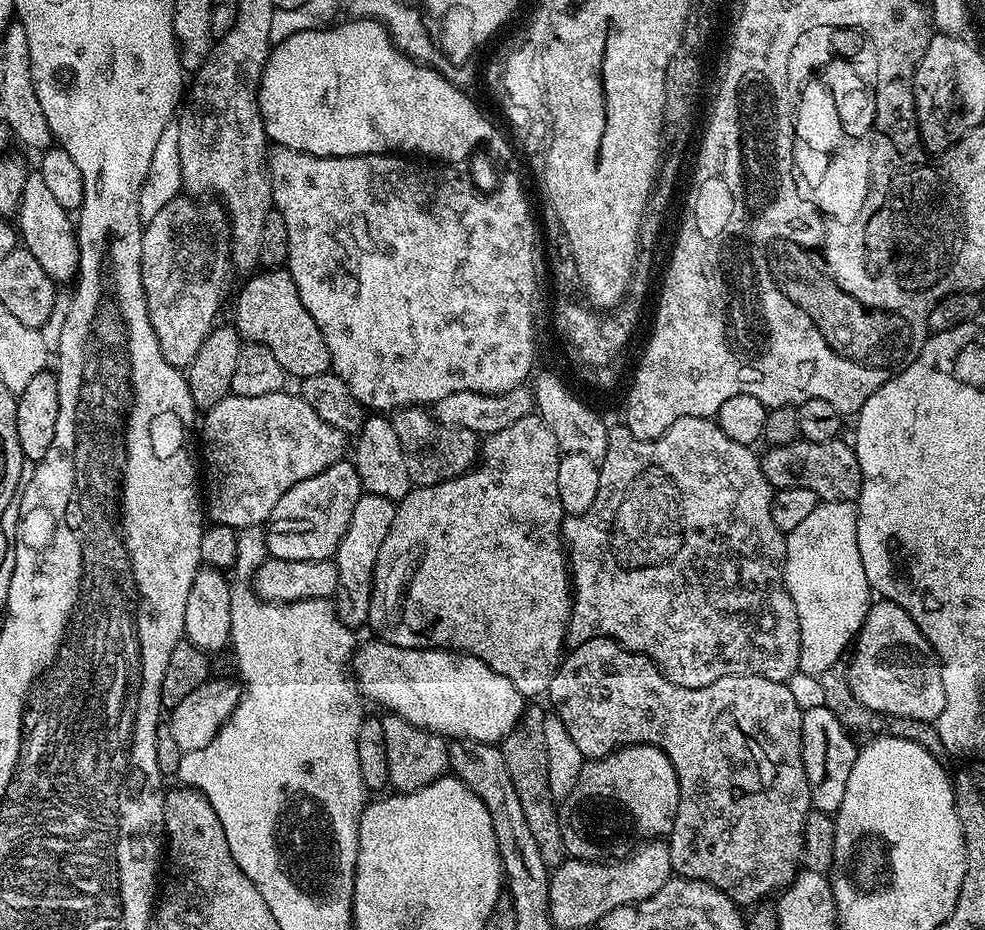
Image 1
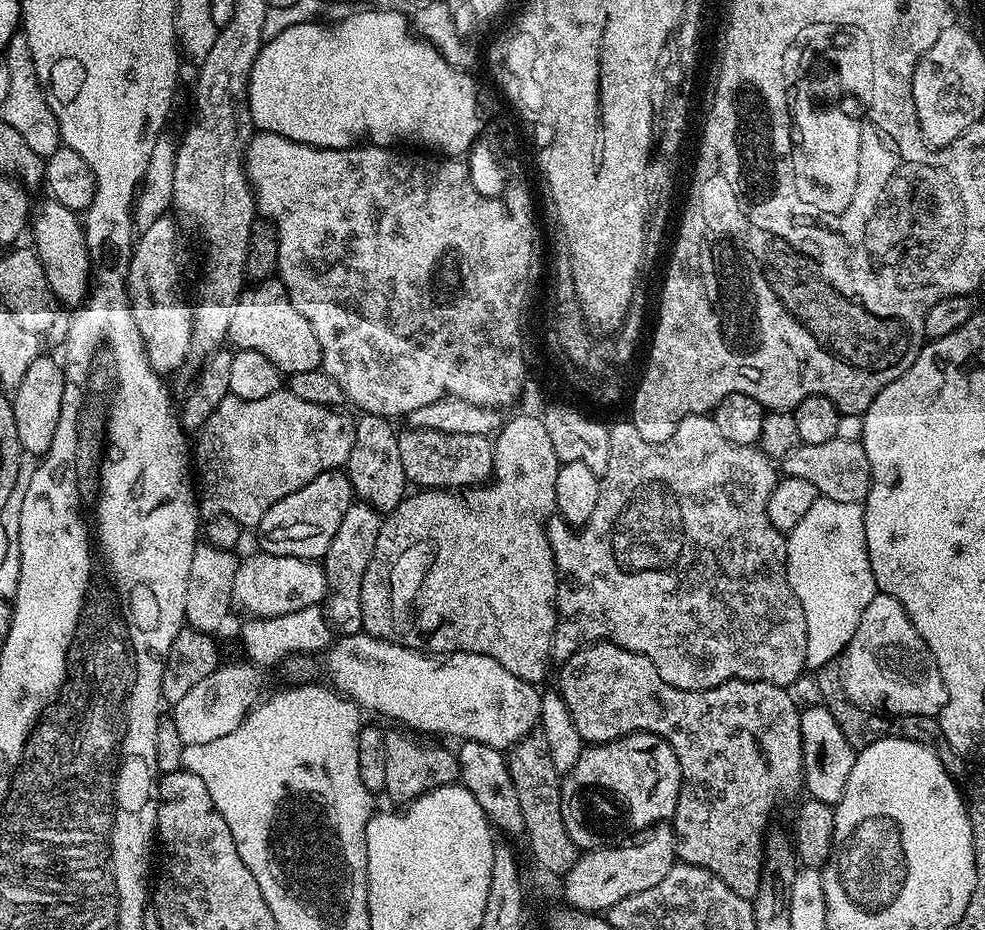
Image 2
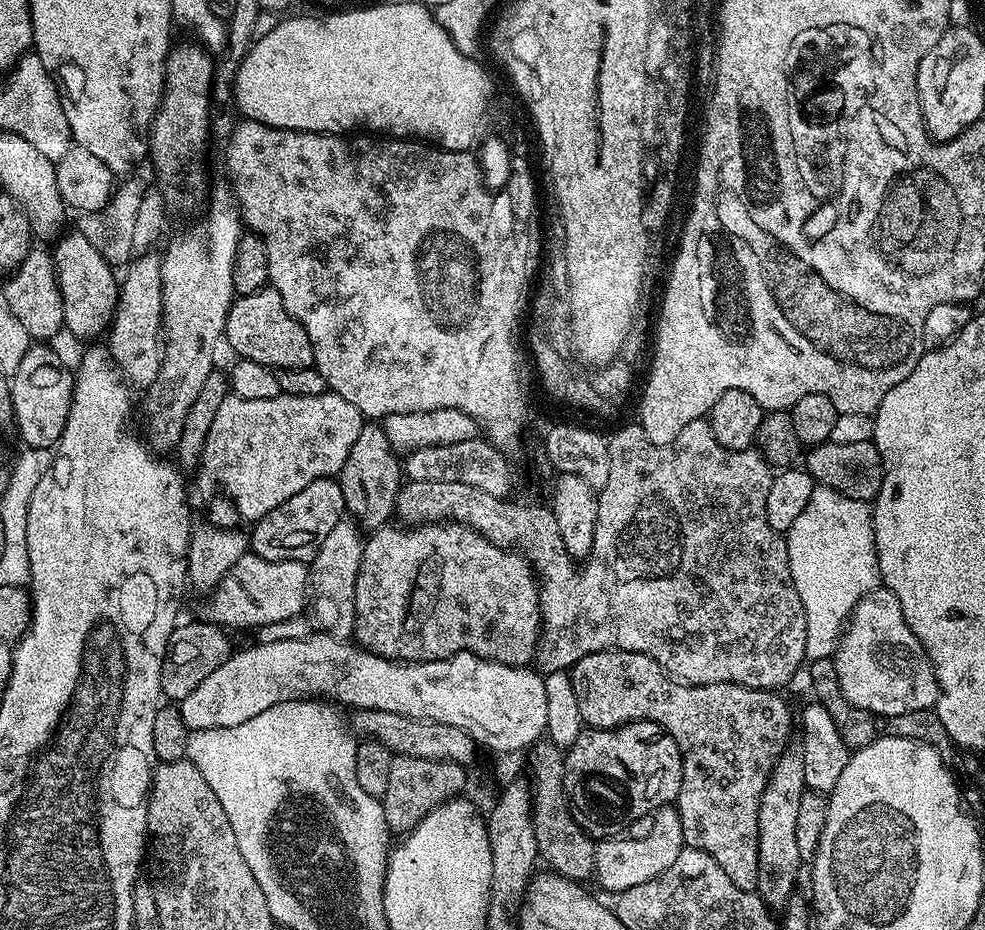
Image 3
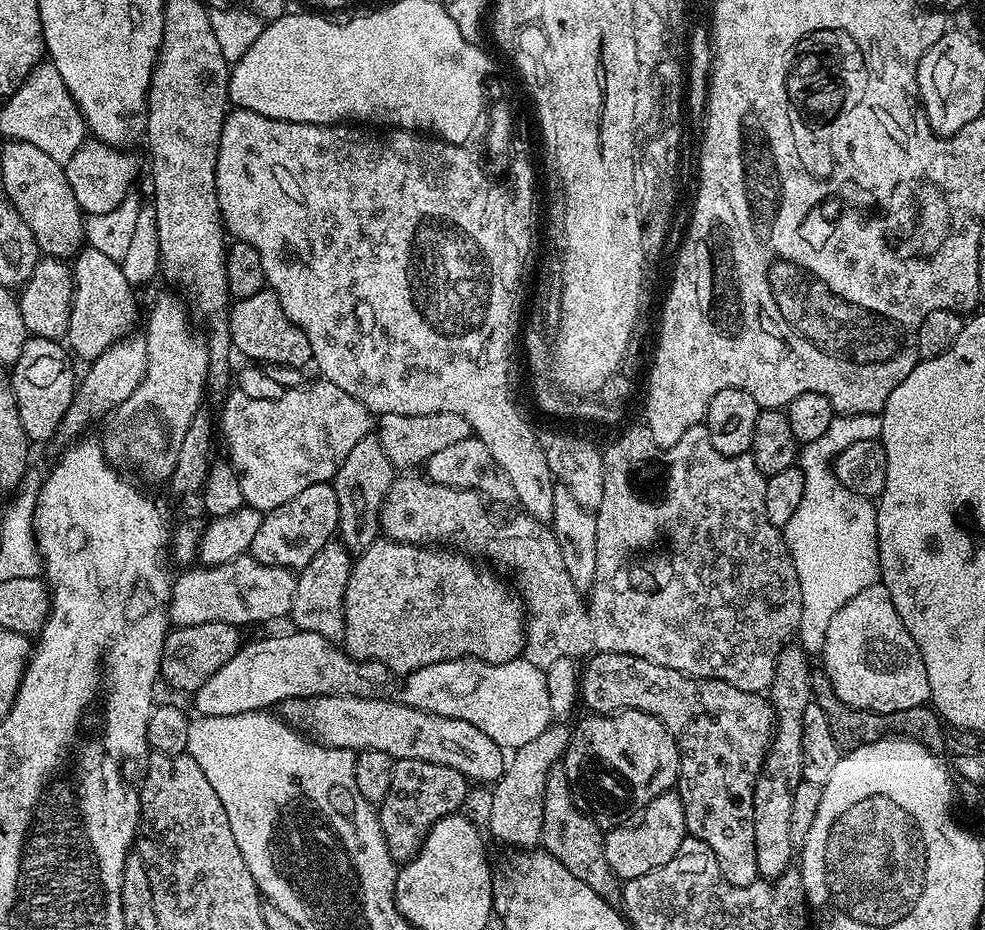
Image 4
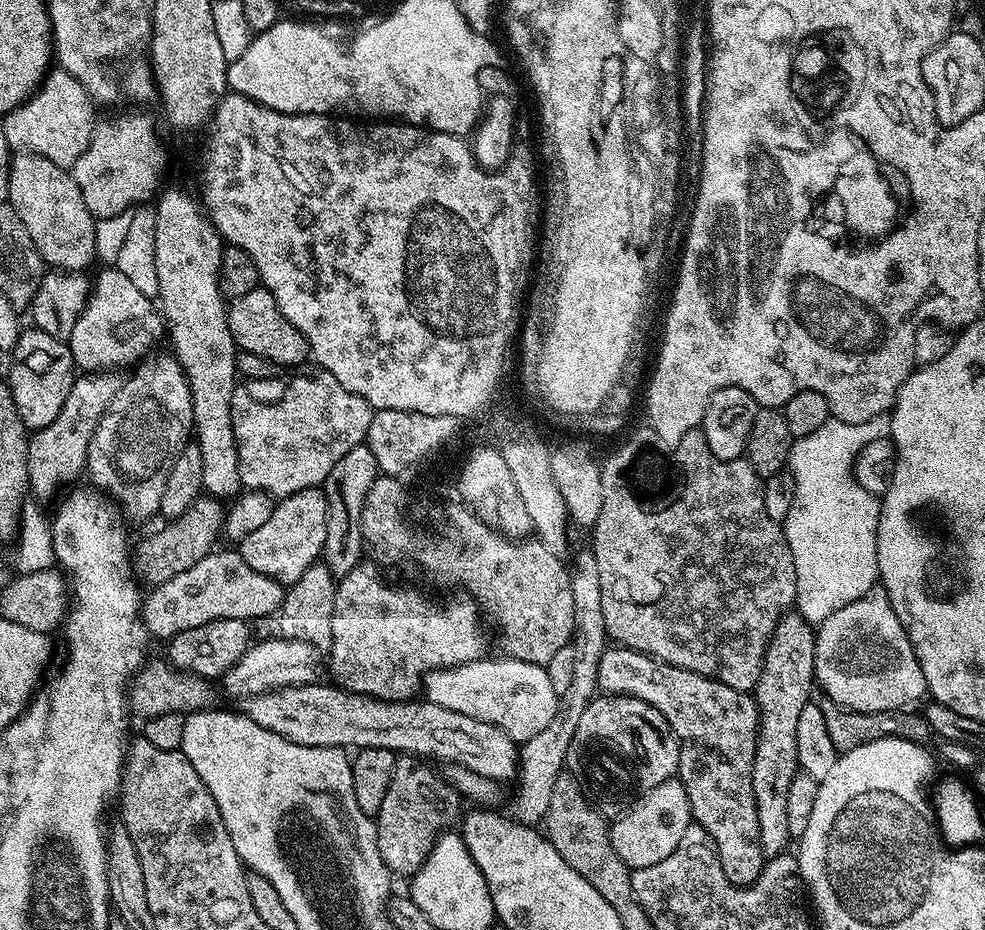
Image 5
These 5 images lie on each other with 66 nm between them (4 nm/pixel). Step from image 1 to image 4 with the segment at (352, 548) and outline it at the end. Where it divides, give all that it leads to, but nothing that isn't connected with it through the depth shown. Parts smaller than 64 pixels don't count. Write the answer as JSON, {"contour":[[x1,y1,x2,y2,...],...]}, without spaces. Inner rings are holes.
{"contour":[[329,542,306,562,306,566,299,569,296,579,296,590,294,592,294,602,290,613,290,620,293,620,295,627,302,632,313,632,322,634,322,638,333,642,340,642,344,639,344,599,346,598,346,586,350,582,350,574,354,563,353,553,349,552,340,542]]}

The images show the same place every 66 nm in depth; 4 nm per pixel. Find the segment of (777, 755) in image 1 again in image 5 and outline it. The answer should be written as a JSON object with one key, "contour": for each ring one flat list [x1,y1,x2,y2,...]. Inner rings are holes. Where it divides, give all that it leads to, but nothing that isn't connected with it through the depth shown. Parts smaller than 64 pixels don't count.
{"contour":[[609,646,604,649,598,662,597,689,609,696,633,696,650,702,666,718,666,722,680,741,680,766,678,778,686,786,686,798,690,798,690,810,695,823,701,824,706,834,712,836,716,853,722,862,722,874,735,888,746,888,761,879,766,857,758,838,758,810,754,806,752,789,752,763,756,749,756,735,760,729,760,711,755,695,734,690,722,682,712,680,690,670,682,670,673,664,666,664,623,646]]}

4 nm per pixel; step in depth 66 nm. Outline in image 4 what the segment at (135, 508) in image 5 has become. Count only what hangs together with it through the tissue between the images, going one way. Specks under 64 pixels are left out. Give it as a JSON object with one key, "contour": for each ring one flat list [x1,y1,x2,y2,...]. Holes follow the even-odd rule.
{"contour":[[164,292,153,302,152,309,148,312,148,332,143,333,148,347,146,374,138,390,134,390,134,394,130,394,130,398,126,398,126,402,119,404,111,413,107,421,108,429,102,435,109,464,121,469,137,468,152,484,159,480,171,481,178,454,182,450,182,441,186,438,186,430,190,430,190,422,202,410,203,404,200,403,206,397,208,349,205,341,196,337,196,332,188,321,188,312,184,309,185,301,181,300,172,292]]}

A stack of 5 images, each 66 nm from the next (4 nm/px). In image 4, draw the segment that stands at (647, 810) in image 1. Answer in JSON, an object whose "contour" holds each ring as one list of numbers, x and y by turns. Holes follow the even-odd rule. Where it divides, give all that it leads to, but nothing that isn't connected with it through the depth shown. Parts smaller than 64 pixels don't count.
{"contour":[[626,708,611,714,588,714,585,717,572,728,568,749,562,757,562,767,568,775,573,797,581,808,595,817,597,826,602,830,618,828,622,822,643,812,646,805,658,798,658,794,671,792,677,787,680,779,680,748,668,727,657,716,642,710]]}

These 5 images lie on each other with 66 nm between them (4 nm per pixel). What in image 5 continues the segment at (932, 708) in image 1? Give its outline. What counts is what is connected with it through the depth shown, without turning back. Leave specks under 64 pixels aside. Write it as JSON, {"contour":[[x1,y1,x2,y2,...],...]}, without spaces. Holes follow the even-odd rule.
{"contour":[[883,586,872,588,867,596,858,598,858,602,850,602,850,606,842,606,842,610,830,614,826,622,818,625,815,634,815,683,819,691,821,688,823,695,835,704,855,712,898,712,915,705,912,704,915,700,925,699,928,687,926,678,922,678,922,666,918,666,914,646,910,646,910,638,902,622,898,622,898,614,894,614,894,606,890,606,890,598]]}

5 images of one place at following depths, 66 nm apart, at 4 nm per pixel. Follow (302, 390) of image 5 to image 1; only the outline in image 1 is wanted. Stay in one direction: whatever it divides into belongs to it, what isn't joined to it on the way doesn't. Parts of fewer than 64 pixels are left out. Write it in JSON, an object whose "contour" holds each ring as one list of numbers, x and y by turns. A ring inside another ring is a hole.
{"contour":[[281,390,274,394,262,394,262,398,242,398,241,396,229,394,226,398,222,398,222,402,218,402,213,408,207,409,203,416,204,429,200,432,200,452,204,455,204,464,202,460,202,496,206,501,207,519,214,524,226,524,237,530,256,530,261,526,267,525,278,498,282,498,282,494,286,494,286,490,290,490,290,486,298,486,298,482,306,482,306,478,314,478,314,474,326,470,332,464,337,464,345,455,345,433,326,422,310,406,310,403,304,401,299,394,291,396,288,390]]}

